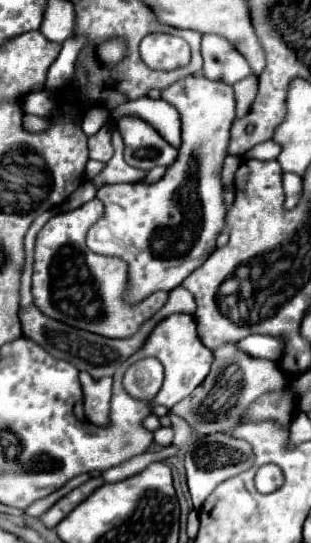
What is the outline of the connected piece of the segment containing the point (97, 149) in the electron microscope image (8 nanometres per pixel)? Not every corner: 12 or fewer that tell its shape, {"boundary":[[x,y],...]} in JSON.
{"boundary":[[106,123],[88,139],[90,159],[106,163],[114,149],[110,135],[116,127]]}

